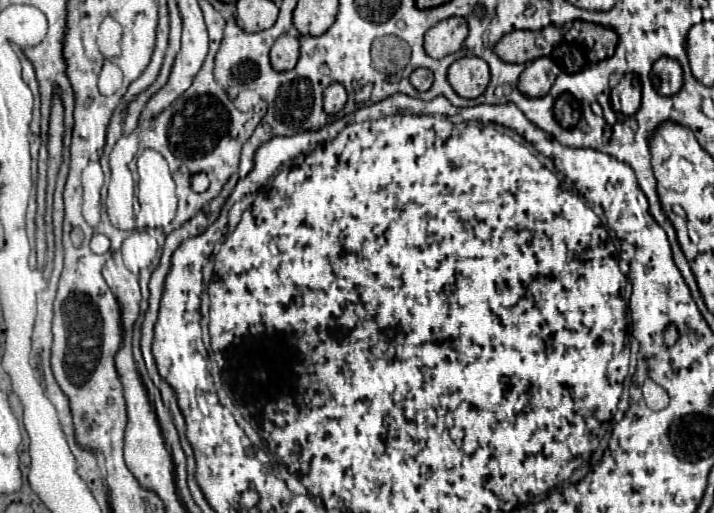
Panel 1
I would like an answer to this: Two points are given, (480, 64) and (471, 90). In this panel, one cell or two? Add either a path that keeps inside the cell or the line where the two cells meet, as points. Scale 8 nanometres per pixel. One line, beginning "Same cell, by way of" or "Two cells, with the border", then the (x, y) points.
Same cell, by way of (477, 77)

